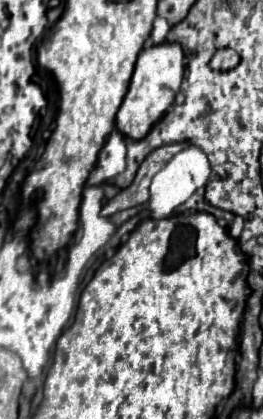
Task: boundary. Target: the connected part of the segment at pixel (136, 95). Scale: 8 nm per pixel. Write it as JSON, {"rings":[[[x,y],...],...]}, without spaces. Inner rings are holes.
{"rings":[[[164,42],[164,44],[156,44],[150,48],[144,48],[138,54],[136,66],[134,66],[134,74],[130,78],[130,86],[128,92],[120,104],[120,110],[116,114],[116,128],[132,138],[132,140],[140,140],[148,134],[148,130],[152,128],[152,124],[168,110],[168,106],[174,102],[180,84],[184,78],[184,52],[182,46],[176,42]]]}

